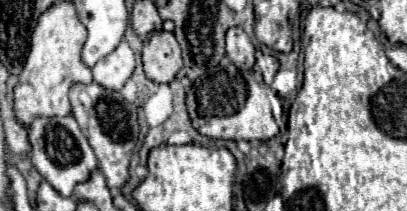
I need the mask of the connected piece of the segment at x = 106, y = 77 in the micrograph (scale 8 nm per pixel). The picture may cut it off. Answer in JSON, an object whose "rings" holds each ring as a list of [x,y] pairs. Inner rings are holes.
{"rings":[[[122,40],[114,52],[110,52],[104,60],[100,60],[92,68],[92,72],[94,82],[98,82],[100,86],[120,90],[134,72],[134,52],[126,44],[126,40]]]}

